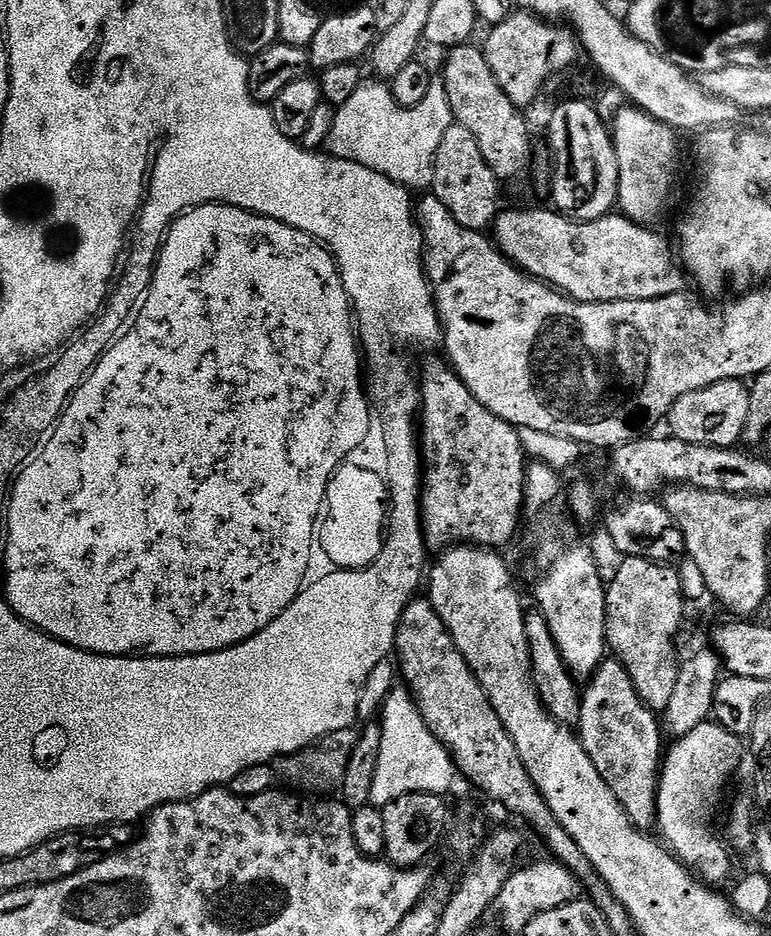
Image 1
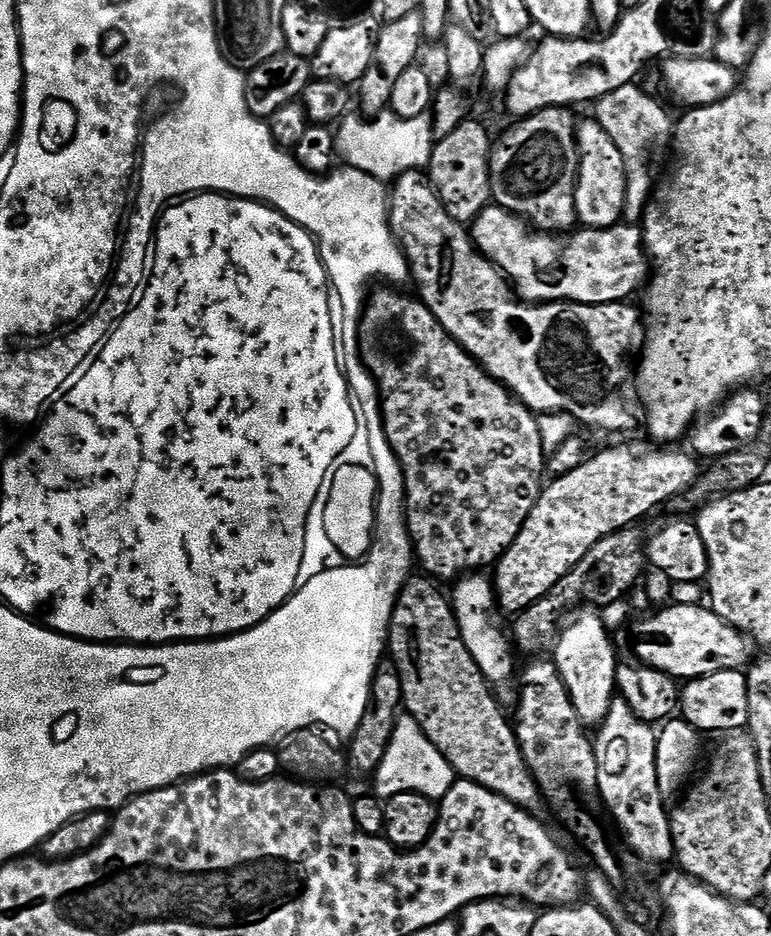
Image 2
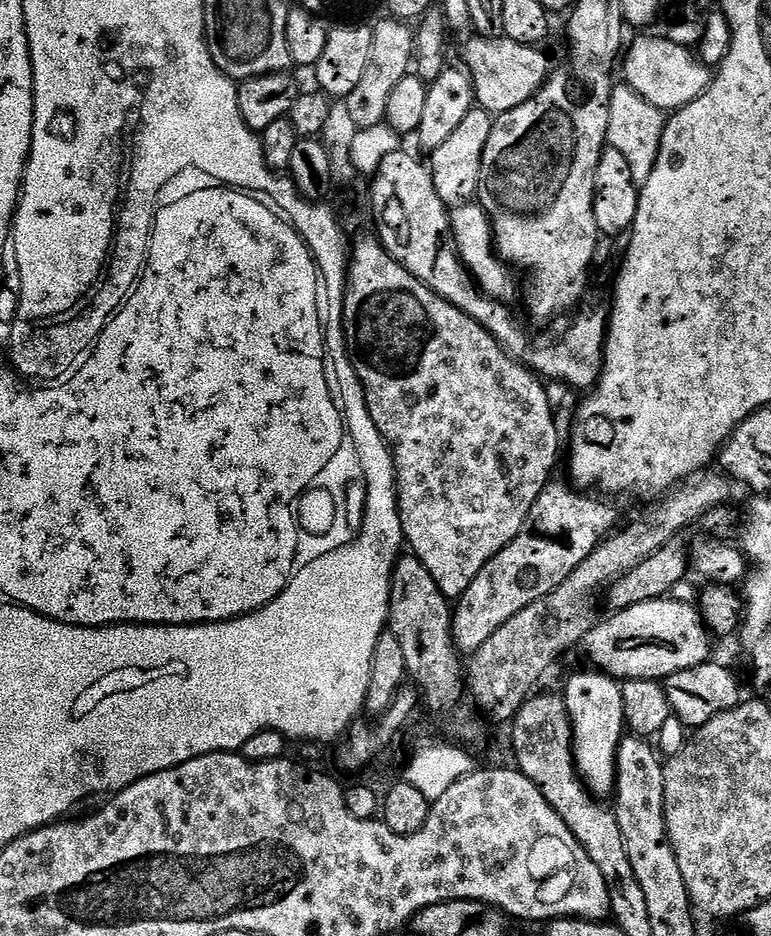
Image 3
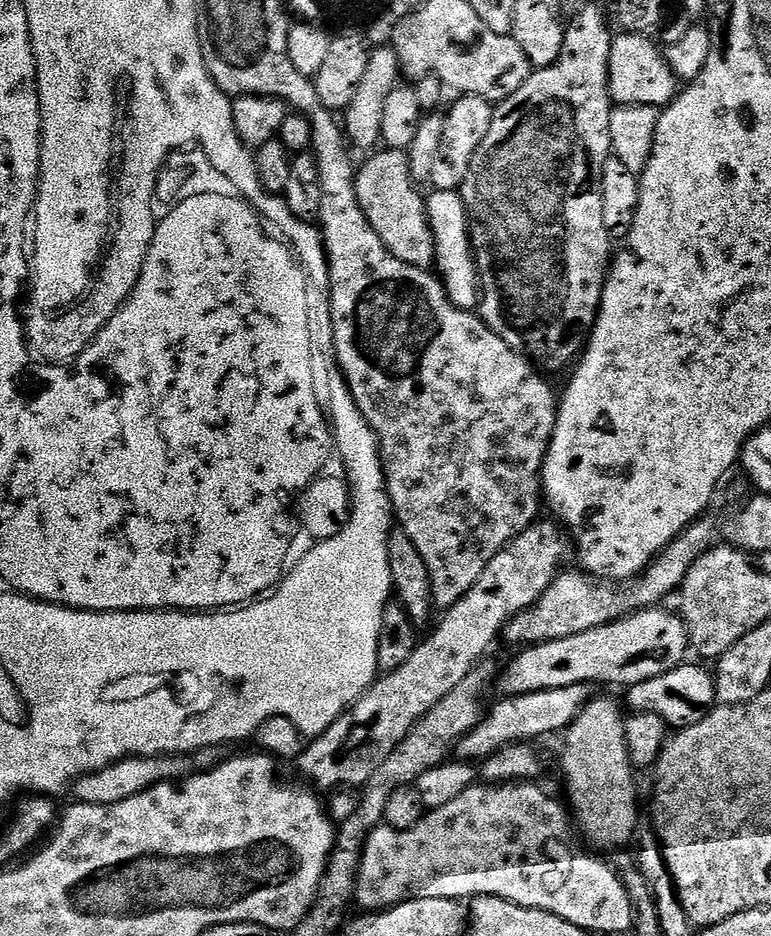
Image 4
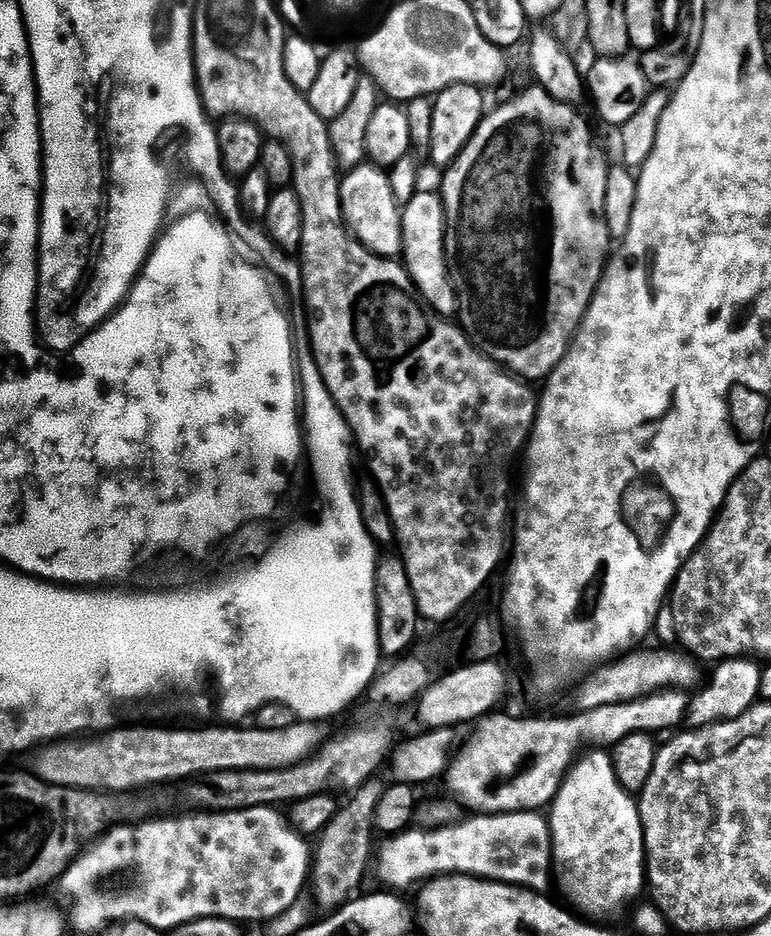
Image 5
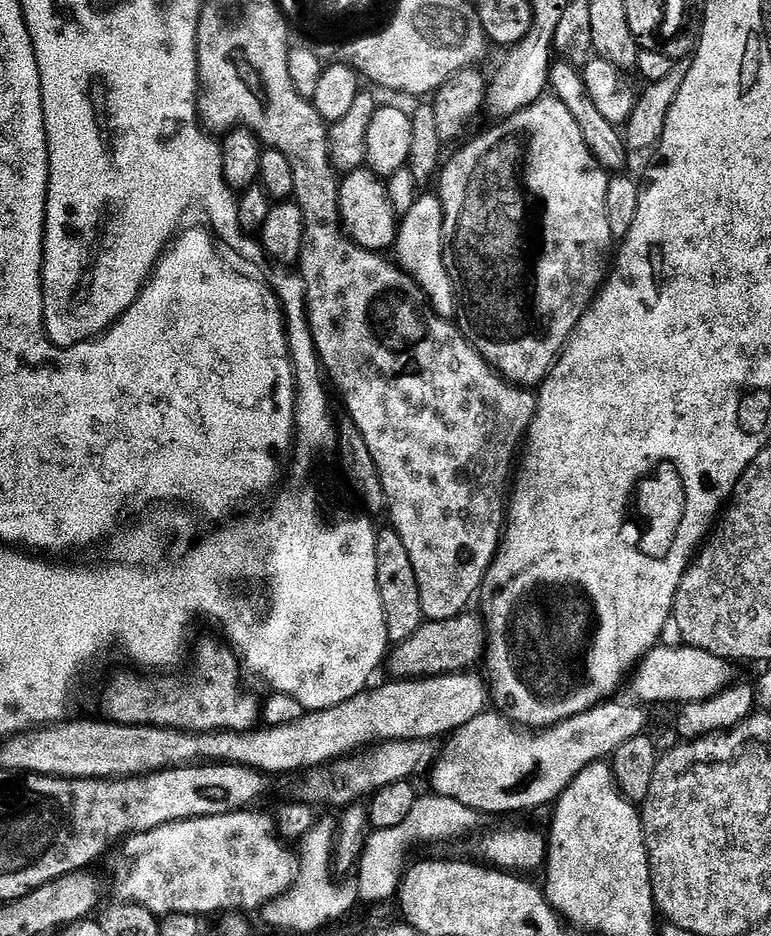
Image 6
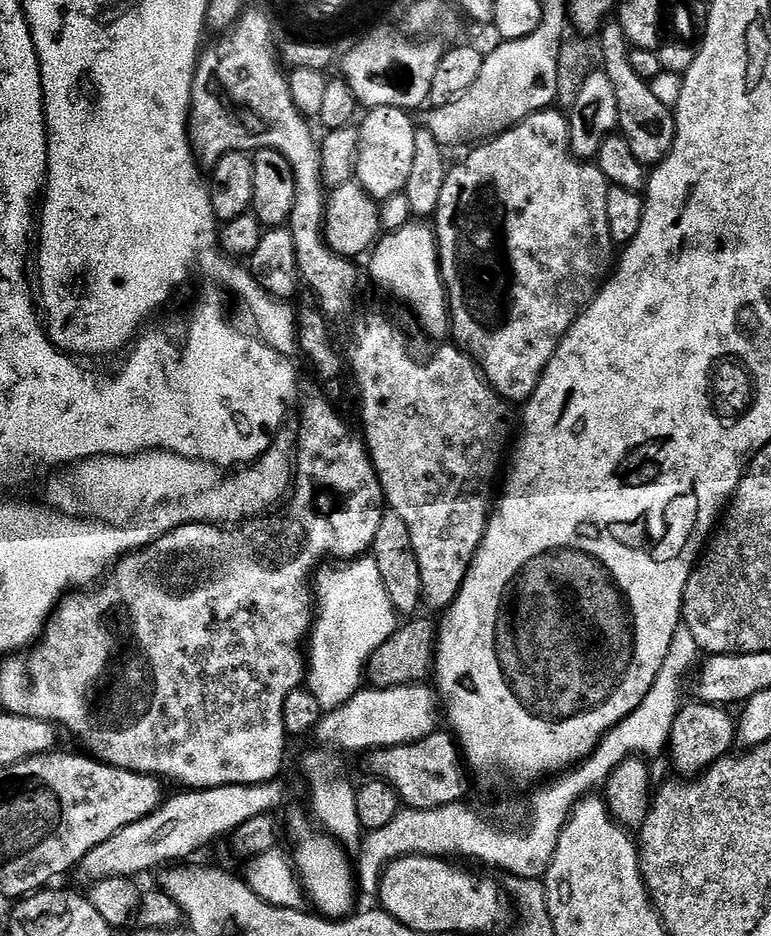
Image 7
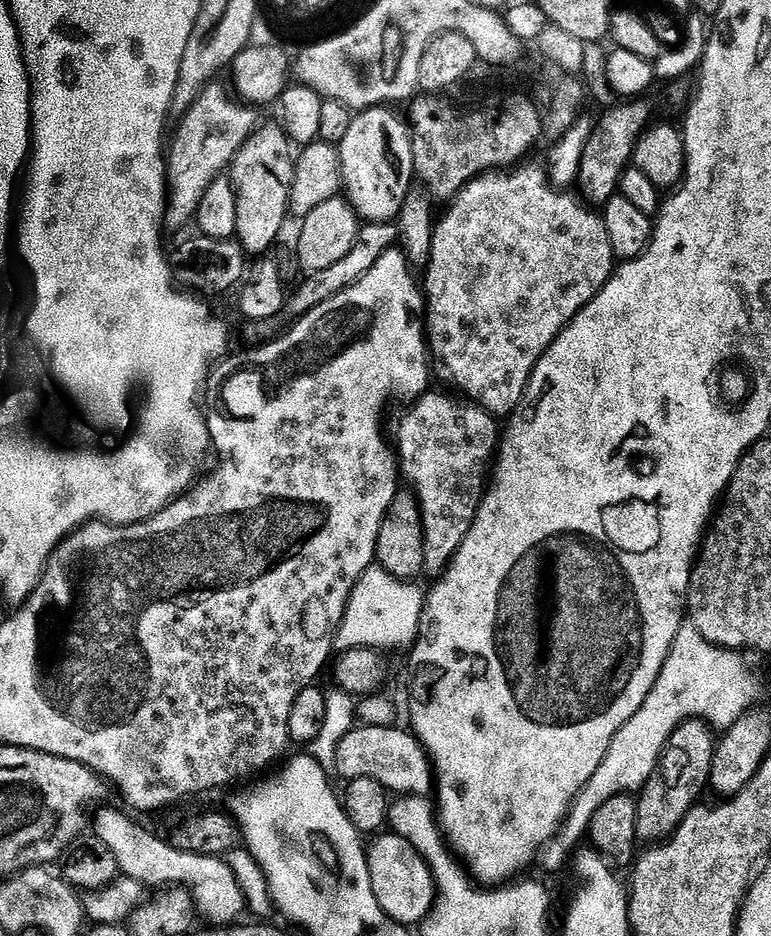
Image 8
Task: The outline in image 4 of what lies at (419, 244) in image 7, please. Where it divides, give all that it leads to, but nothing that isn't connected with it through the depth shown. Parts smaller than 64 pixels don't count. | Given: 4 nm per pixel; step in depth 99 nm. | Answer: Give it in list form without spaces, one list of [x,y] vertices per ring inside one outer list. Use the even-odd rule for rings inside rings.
[[[433,191],[426,200],[428,224],[436,243],[435,271],[452,299],[452,304],[472,310],[480,303],[480,277],[476,275],[476,263],[472,257],[472,244],[468,241],[468,215],[459,191]]]

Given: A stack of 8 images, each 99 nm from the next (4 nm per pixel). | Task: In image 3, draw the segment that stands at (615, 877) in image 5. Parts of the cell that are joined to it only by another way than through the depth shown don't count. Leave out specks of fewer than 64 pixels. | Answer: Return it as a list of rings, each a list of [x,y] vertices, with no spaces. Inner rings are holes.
[[[599,671],[580,672],[562,689],[568,717],[572,719],[572,744],[576,768],[589,792],[597,798],[608,798],[616,790],[616,755],[626,735],[621,681]]]

